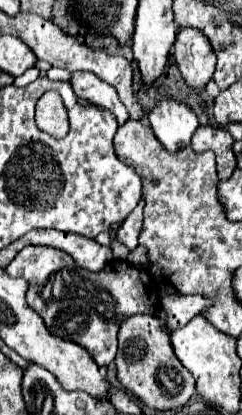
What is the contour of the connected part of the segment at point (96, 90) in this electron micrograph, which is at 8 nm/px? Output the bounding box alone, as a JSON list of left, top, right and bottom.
[71,72,127,124]

